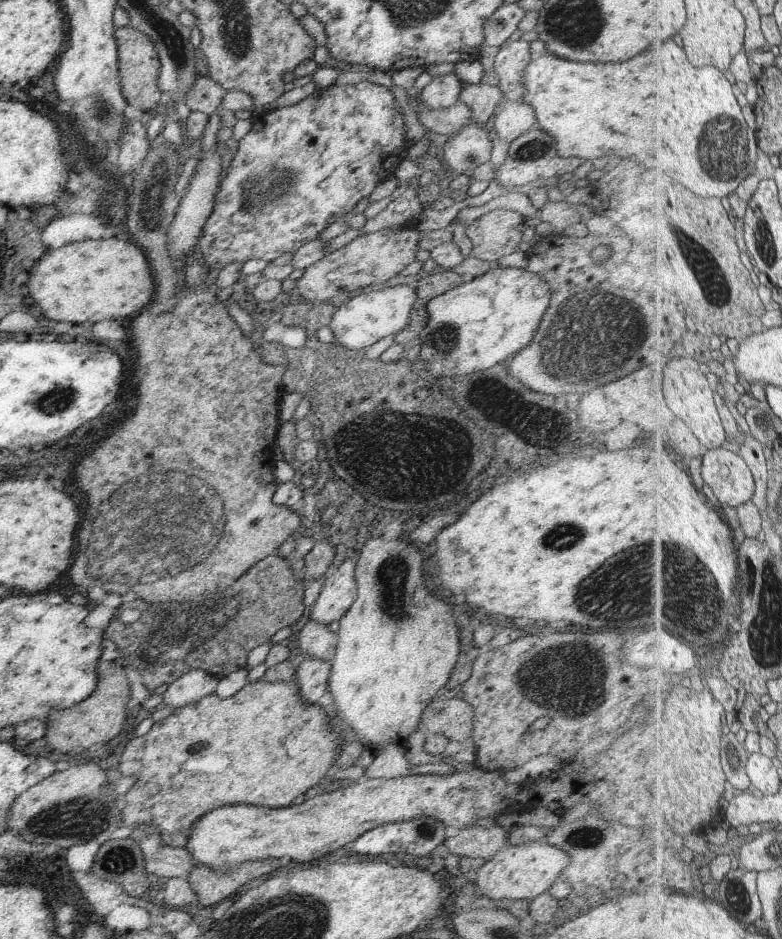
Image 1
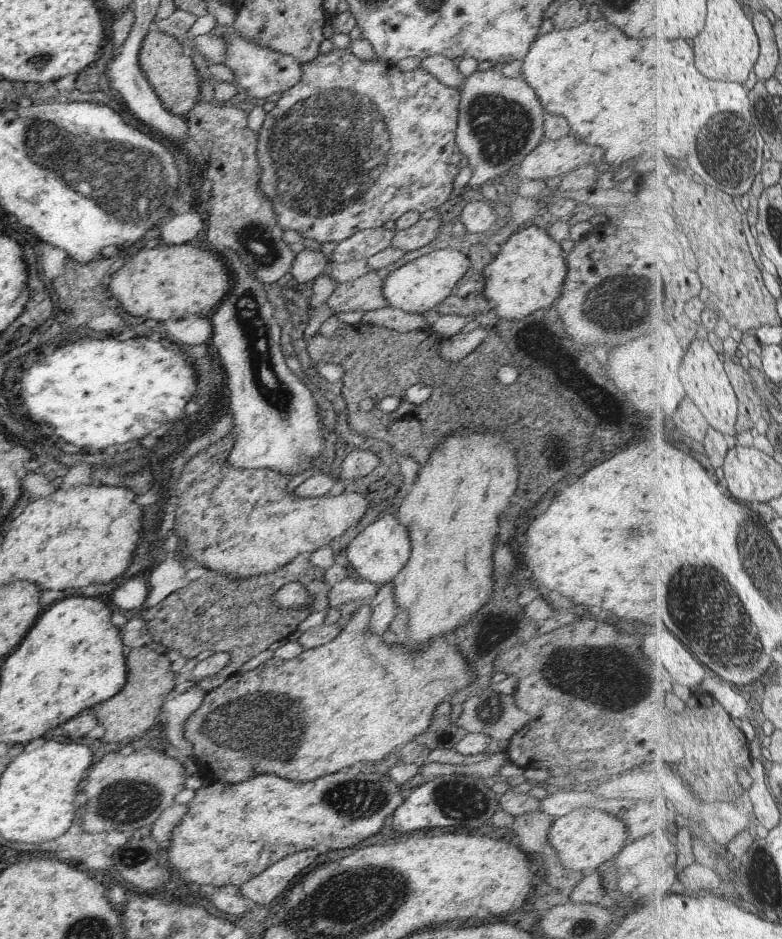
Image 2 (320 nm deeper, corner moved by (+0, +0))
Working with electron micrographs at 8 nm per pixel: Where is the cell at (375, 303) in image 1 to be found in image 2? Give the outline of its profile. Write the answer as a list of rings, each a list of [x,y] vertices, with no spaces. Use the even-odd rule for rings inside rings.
[[[444,247],[419,256],[398,268],[395,268],[382,281],[382,293],[389,307],[405,312],[426,313],[437,306],[454,288],[455,283],[463,278],[469,268],[470,260],[460,250]]]

